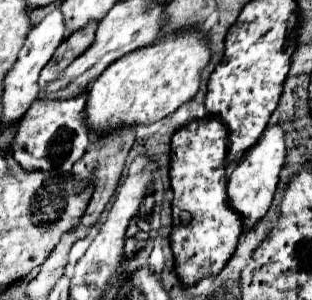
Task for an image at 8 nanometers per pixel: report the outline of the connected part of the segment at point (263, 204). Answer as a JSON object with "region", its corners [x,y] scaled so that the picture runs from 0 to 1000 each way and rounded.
{"region":[[[897,413],[846,433],[827,480],[814,480],[782,513],[776,540],[744,560],[744,580],[737,580],[737,600],[731,600],[737,687],[750,693],[750,707],[776,707],[776,720],[782,720],[776,733],[788,733],[782,773],[814,760],[814,747],[827,747],[827,733],[840,733],[840,720],[859,707],[859,693],[872,680],[885,613],[891,613],[891,580],[897,580],[897,567],[910,553],[910,520],[917,520],[910,467],[917,467],[917,453],[910,453]]]}

